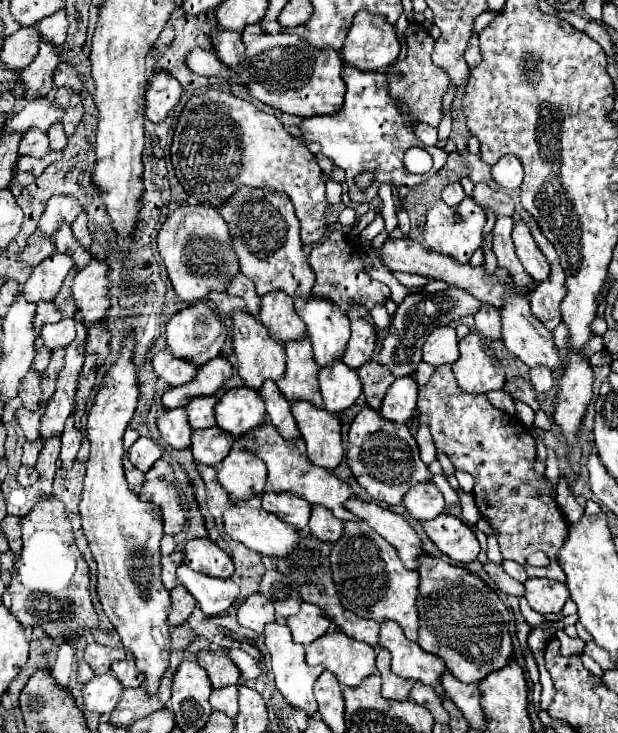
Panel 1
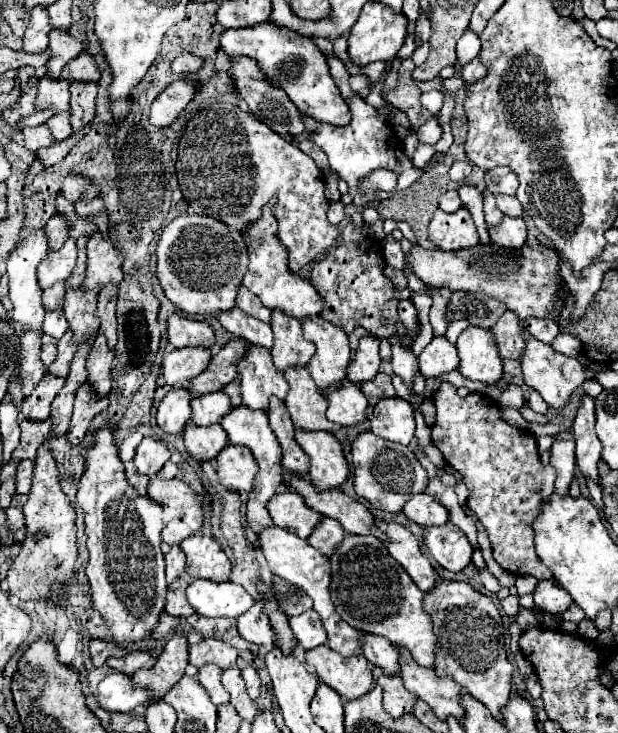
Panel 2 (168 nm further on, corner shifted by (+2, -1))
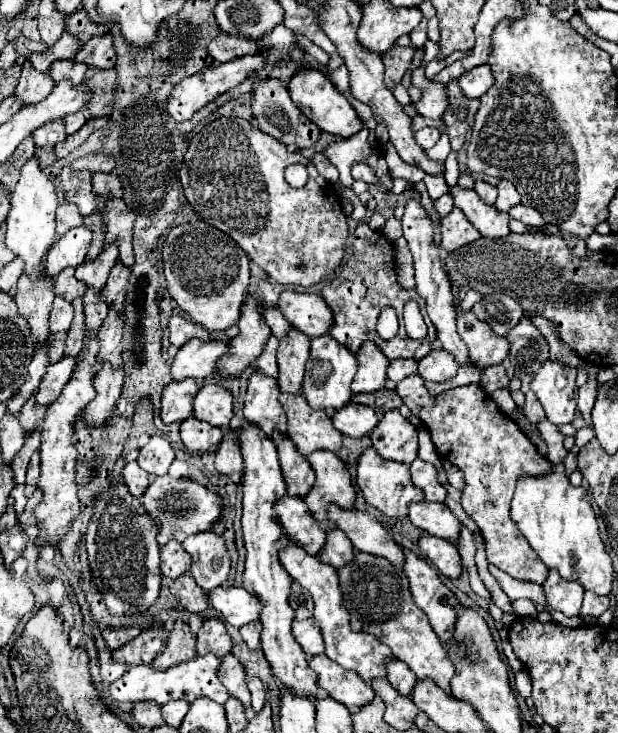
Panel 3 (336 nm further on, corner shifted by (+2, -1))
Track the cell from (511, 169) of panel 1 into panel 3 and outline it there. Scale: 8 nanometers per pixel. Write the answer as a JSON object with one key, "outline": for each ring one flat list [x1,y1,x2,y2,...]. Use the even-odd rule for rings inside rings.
{"outline":[[500,180,496,188,498,188,498,200,496,200,494,206,496,206,498,210,508,212,510,206,520,204,520,194,518,194,516,186,512,186,512,182,508,182,508,180]]}

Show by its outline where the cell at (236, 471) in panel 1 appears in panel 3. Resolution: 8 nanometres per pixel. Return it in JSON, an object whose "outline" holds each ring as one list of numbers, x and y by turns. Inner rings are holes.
{"outline":[[228,438,228,440,222,440,218,450,216,450,216,470,220,474,242,474,244,470,244,464,242,464,242,452,240,452,240,446,234,438]]}

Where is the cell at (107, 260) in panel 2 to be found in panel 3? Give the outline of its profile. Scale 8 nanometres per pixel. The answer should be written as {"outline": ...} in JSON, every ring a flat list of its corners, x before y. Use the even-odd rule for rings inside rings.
{"outline":[[110,200,106,204,104,214,102,214,102,222,104,222,104,228,106,228,104,246,116,244,118,250,120,250,118,260,126,268,130,268,134,264,134,252,132,252,134,212,122,200]]}

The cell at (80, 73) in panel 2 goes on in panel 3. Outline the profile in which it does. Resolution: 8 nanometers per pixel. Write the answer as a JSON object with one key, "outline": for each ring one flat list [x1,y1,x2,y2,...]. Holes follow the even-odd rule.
{"outline":[[96,36,80,48,74,62,84,62,88,68,112,68,116,62,116,52,112,46,112,36]]}

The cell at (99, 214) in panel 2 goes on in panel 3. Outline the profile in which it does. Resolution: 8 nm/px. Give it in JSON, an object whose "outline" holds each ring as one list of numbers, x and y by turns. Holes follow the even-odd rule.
{"outline":[[110,172,110,174,94,174,92,176,92,190,94,190,94,194,102,196,106,202,112,200,112,198,122,196,122,188,120,188,118,176,114,172]]}

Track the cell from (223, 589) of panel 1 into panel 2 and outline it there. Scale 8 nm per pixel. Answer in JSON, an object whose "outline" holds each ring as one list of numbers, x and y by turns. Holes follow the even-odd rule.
{"outline":[[196,580,186,590,188,602,202,616,226,616,238,618,256,602,240,584,234,582,208,582]]}

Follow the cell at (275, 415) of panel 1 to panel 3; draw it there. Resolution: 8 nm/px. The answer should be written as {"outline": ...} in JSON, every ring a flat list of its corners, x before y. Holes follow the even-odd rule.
{"outline":[[276,434,272,438,276,448,278,448,278,458,280,458,280,468,288,486,290,496,306,496,308,490,314,484,314,470,310,462,296,450,296,444,286,434]]}

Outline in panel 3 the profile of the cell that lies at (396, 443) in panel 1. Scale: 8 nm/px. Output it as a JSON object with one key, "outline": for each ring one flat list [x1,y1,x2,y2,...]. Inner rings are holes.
{"outline":[[366,448,360,458,358,458,358,478,356,478,366,502,374,508,378,508,382,514,386,516,394,516,394,518,404,518,408,514,408,504,410,502,420,502,424,500,424,492,412,484,410,478,410,466,404,462,392,462,392,460,384,460,380,458,380,454,376,454,376,450]]}

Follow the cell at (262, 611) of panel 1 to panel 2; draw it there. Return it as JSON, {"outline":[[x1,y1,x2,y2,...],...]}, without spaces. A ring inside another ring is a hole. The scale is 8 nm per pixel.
{"outline":[[256,602,246,614,242,614,238,618,238,632,244,640,258,644,258,646,272,646,274,644,274,636,272,636,272,628,268,622,268,616,262,612,264,602]]}

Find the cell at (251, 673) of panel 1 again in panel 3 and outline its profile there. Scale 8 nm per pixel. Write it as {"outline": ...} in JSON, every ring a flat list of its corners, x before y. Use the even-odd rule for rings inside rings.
{"outline":[[246,678,246,684,248,684,248,690,252,694,252,710,254,712,260,712,262,706,264,706,264,684,260,678]]}

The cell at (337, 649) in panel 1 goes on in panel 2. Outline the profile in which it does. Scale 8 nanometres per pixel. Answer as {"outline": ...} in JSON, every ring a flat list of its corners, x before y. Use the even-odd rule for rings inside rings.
{"outline":[[318,646,304,656,310,670,344,700,356,700,372,690,372,672,364,656,342,658,326,646]]}

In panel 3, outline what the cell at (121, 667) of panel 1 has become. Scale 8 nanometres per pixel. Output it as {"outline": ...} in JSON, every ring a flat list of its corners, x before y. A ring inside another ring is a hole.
{"outline":[[154,624,150,632,142,632,132,642,118,648,112,654,112,658,114,662,128,664,128,666,150,664,160,652,164,652,164,648,166,648,166,634,162,630,162,624]]}

